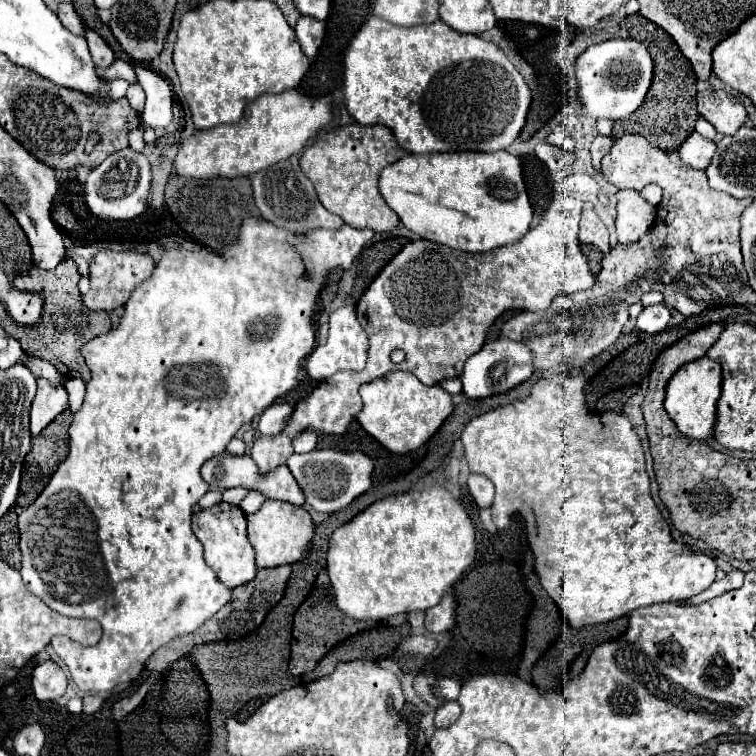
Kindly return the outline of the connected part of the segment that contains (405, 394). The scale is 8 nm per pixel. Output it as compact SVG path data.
M391 371L359 389L363 409L357 413L361 427L391 453L409 453L421 447L453 411L451 395L439 385L427 387L407 371Z

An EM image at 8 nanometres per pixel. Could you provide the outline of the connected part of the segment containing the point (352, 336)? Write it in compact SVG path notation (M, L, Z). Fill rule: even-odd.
M345 305L331 313L327 343L315 347L315 351L309 355L307 371L317 381L323 381L335 375L337 371L361 371L367 361L367 351L369 351L369 337L355 315L355 305Z

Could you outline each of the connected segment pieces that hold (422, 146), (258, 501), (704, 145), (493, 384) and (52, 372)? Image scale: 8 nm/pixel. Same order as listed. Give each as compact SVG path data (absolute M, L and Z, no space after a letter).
M371 17L345 53L345 105L359 125L389 127L409 153L493 153L517 139L531 91L493 41L457 33L441 19L431 25L397 27Z
M251 491L251 493L241 501L239 507L249 515L249 513L255 513L265 501L267 501L267 497L263 497L259 491Z
M691 133L677 149L679 157L693 169L707 169L713 153L715 153L715 143L709 139L701 137L699 133Z
M499 337L487 345L483 345L481 351L471 355L471 359L465 363L465 369L461 373L463 395L467 399L487 399L493 395L501 395L501 393L507 393L507 391L519 387L521 383L525 383L531 375L533 375L531 351L525 345Z
M23 353L21 357L21 363L35 375L35 377L45 377L53 383L63 383L63 375L45 359L37 357L37 355L31 355L31 353Z

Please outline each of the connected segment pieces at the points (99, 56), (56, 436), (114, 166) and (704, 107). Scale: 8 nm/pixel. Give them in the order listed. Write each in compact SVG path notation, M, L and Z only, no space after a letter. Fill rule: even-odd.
M85 31L83 37L87 41L87 47L89 47L89 53L91 53L95 65L97 67L109 67L113 63L113 59L115 59L111 47L95 31Z
M65 409L39 433L39 437L31 439L31 451L25 457L21 473L21 489L17 497L19 507L25 509L39 497L59 463L67 457L67 417L73 417L71 409Z
M131 147L111 153L99 167L91 169L85 183L85 201L93 217L109 221L129 221L147 209L147 191L151 185L151 167L143 153Z
M713 89L697 93L697 111L717 129L719 135L733 135L747 121L743 103Z

